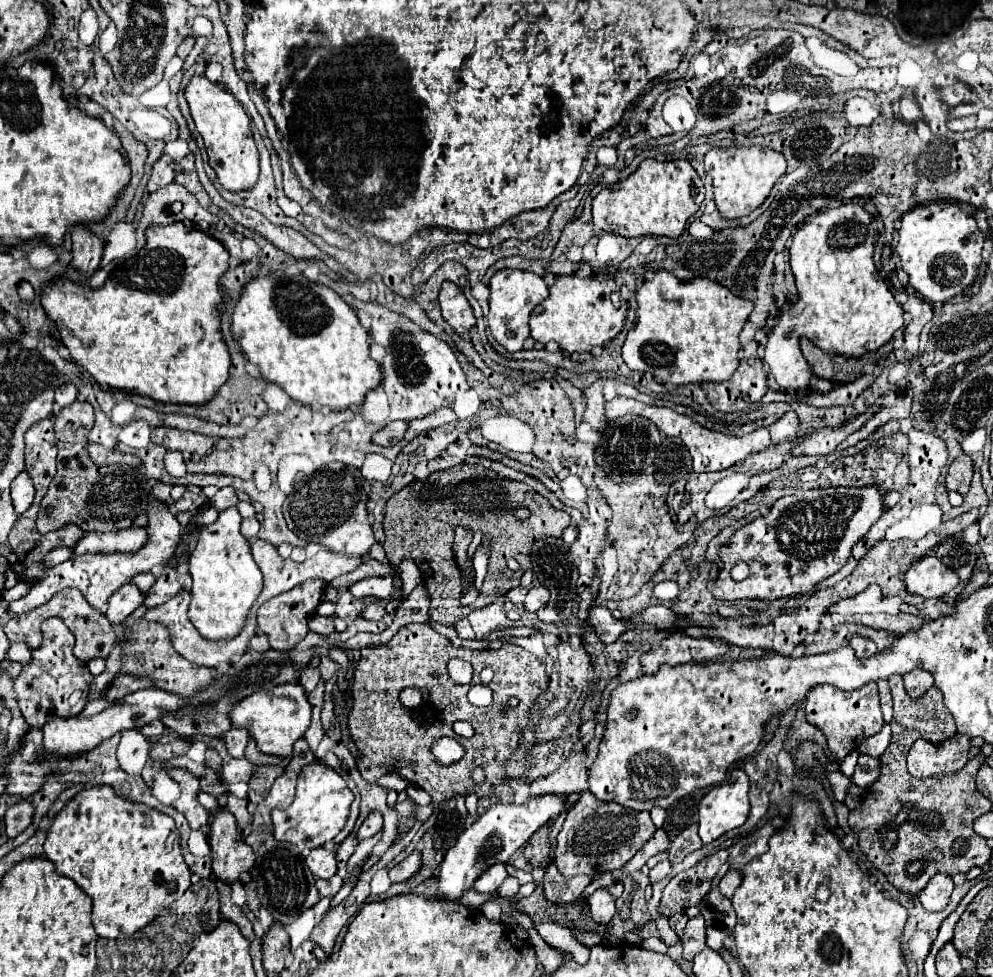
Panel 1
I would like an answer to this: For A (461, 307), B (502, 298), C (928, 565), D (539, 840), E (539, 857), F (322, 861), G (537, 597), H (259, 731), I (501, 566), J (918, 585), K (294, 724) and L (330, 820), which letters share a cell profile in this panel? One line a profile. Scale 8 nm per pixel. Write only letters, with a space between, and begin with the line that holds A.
A
B
C J
D E
F
G
H K
I
L

